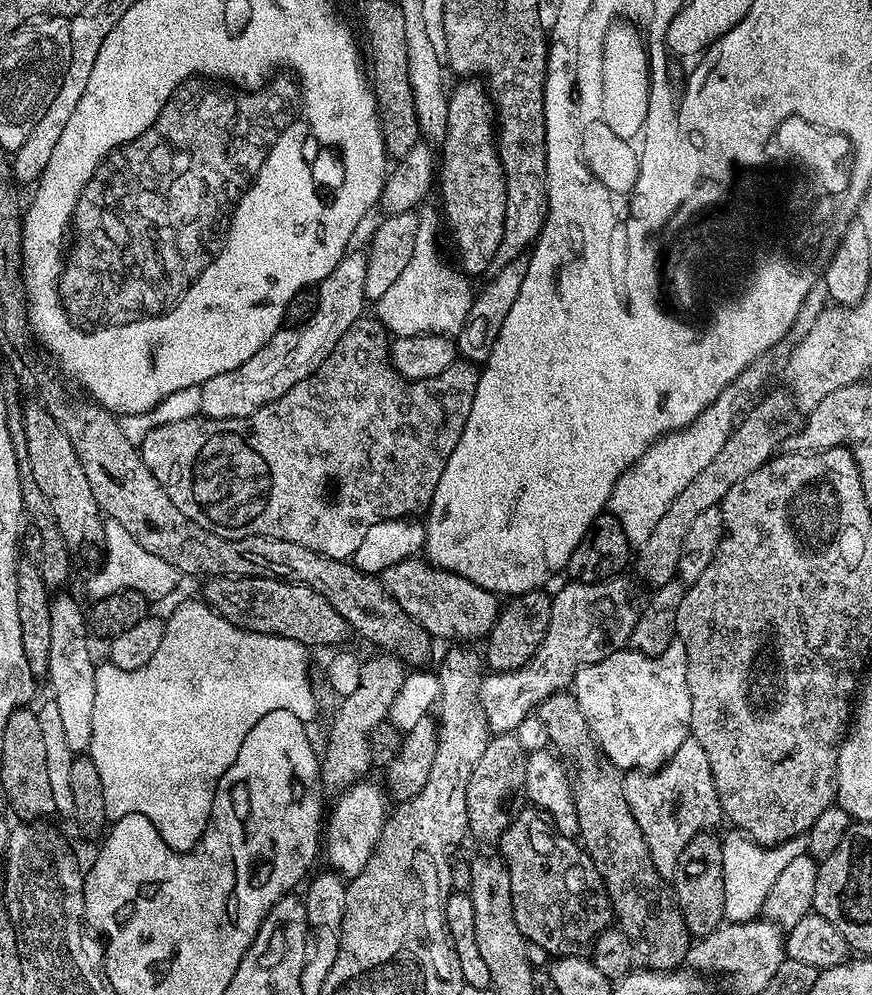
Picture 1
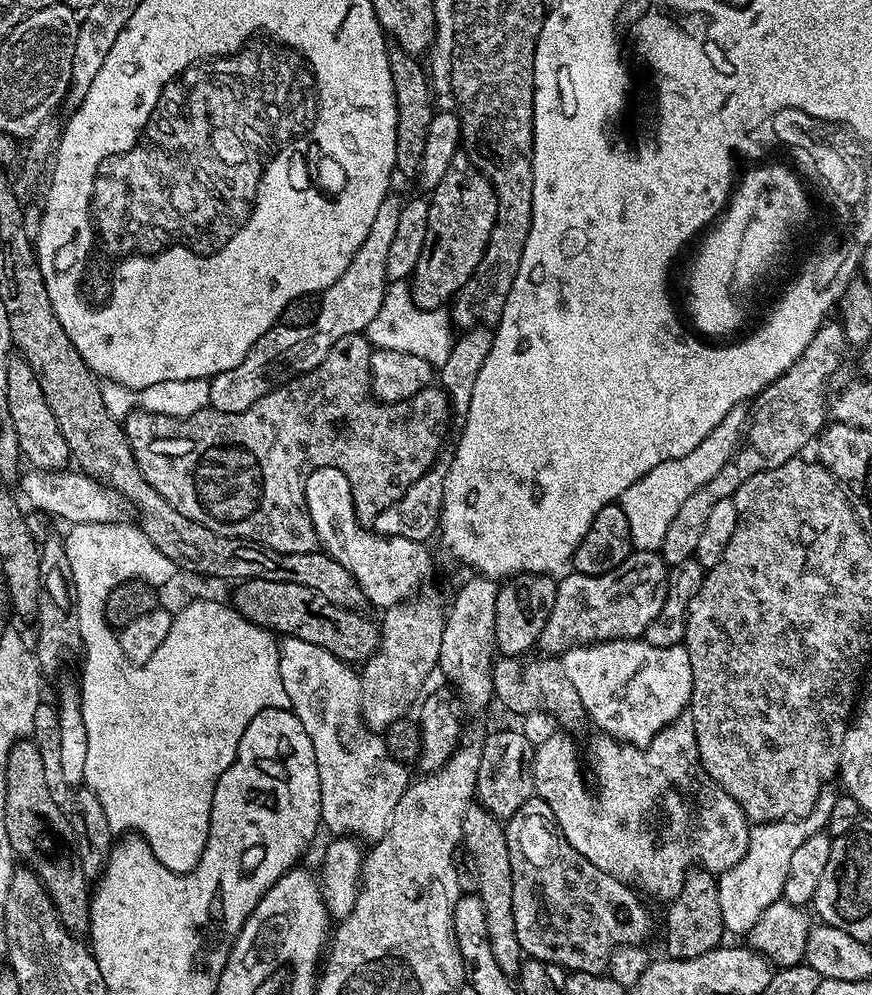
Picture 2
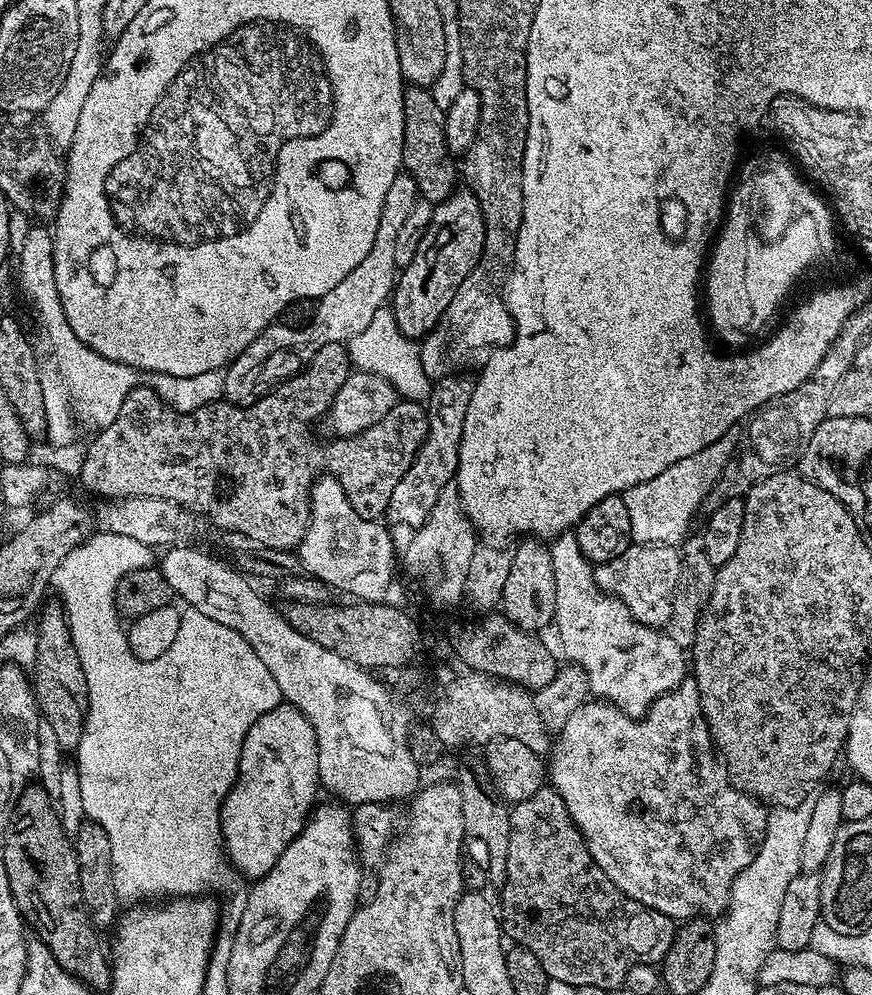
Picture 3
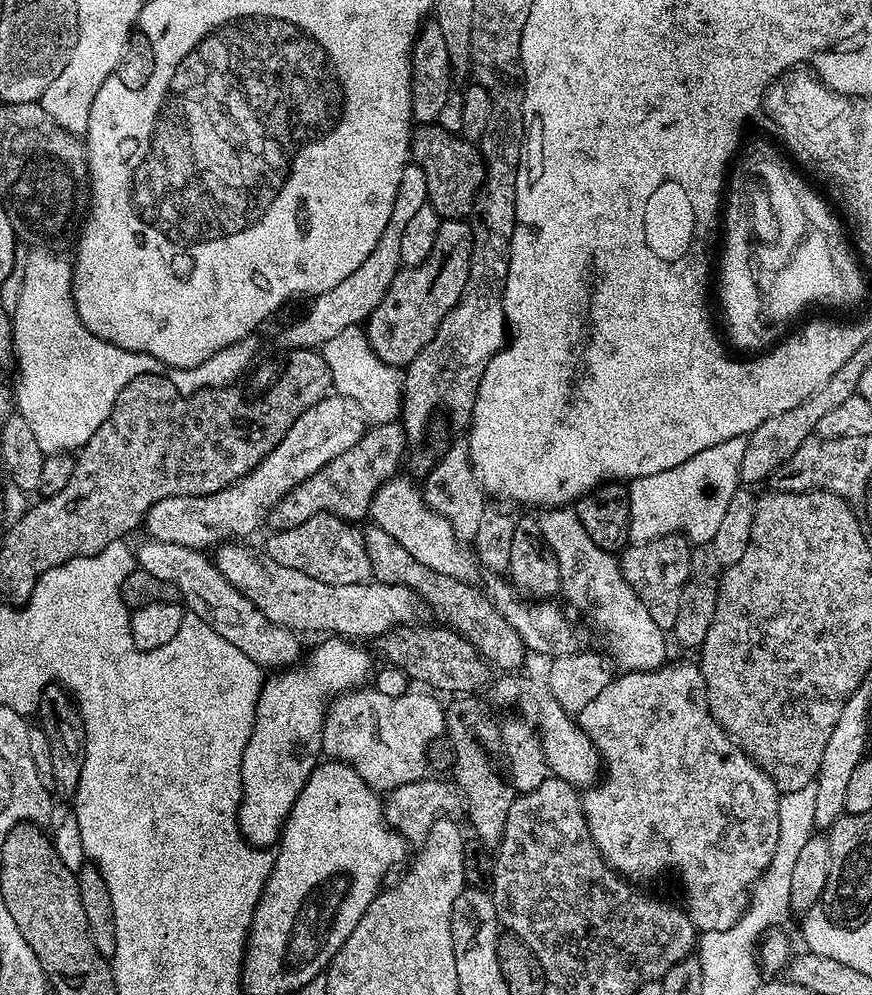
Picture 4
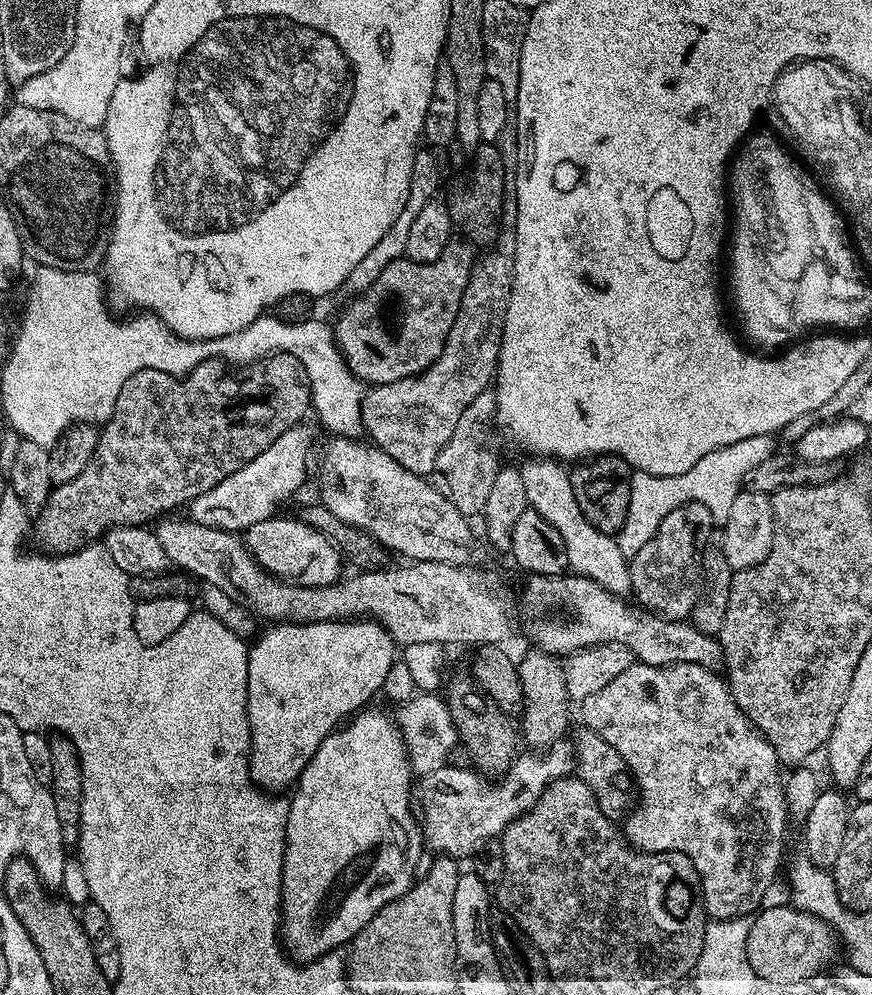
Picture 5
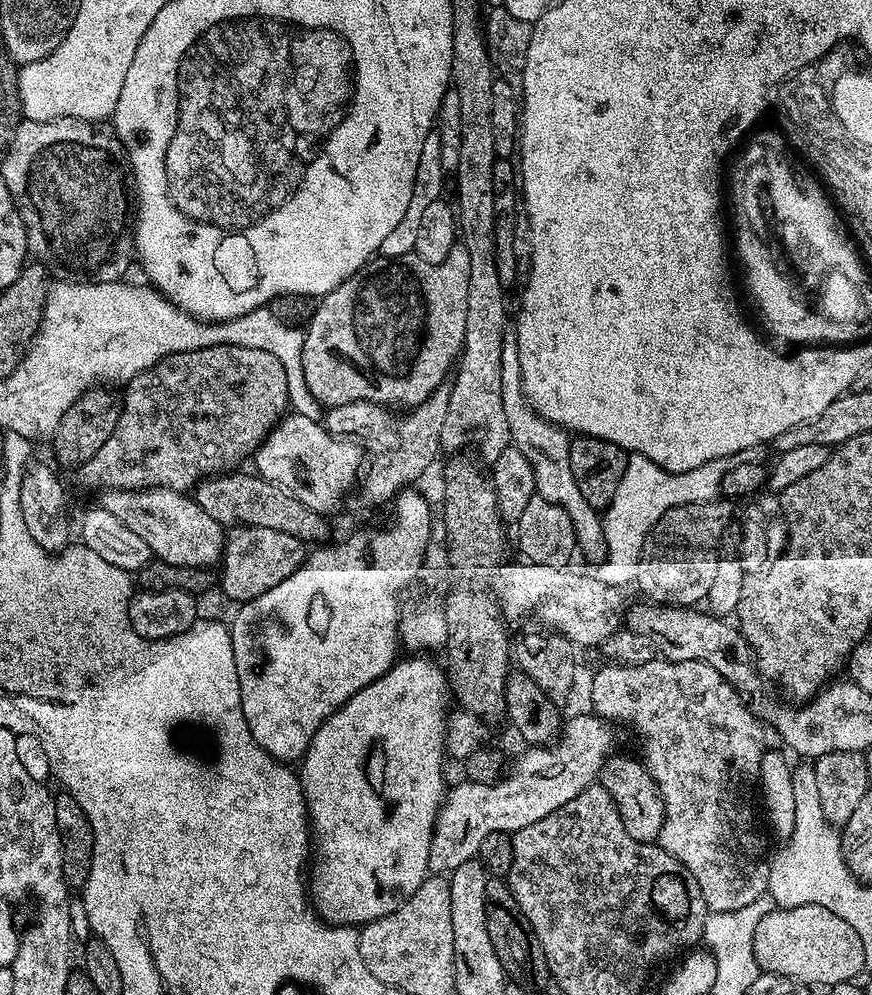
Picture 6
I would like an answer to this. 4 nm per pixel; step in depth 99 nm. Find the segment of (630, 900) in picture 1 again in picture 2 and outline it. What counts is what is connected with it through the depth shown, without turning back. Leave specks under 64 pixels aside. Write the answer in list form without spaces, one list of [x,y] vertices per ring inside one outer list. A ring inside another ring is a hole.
[[[536,654],[528,659],[506,656],[493,663],[492,690],[495,699],[501,700],[510,711],[517,714],[534,710],[548,712],[556,719],[557,725],[569,734],[582,731],[586,725],[582,698],[578,698],[578,690],[574,690],[566,674],[563,659],[552,654]]]

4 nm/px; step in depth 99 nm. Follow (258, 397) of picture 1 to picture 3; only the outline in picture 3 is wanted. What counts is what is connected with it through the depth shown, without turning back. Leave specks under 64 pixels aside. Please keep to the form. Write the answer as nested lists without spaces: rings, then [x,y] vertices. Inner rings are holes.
[[[401,170],[386,189],[382,218],[378,218],[378,234],[374,234],[374,246],[370,246],[366,258],[362,258],[362,262],[358,262],[358,266],[354,266],[354,270],[350,270],[350,274],[346,274],[346,278],[334,286],[334,290],[319,297],[311,324],[304,328],[288,328],[285,324],[273,322],[269,328],[262,330],[262,334],[258,334],[258,338],[254,338],[254,342],[250,342],[250,346],[246,346],[246,350],[242,350],[242,354],[238,354],[238,358],[224,372],[223,399],[227,403],[244,404],[251,401],[271,376],[284,371],[287,373],[288,364],[292,370],[299,369],[323,344],[349,342],[356,334],[366,330],[378,309],[389,303],[392,289],[396,287],[396,240],[402,222],[406,222],[419,199],[420,191],[414,178],[409,172]]]

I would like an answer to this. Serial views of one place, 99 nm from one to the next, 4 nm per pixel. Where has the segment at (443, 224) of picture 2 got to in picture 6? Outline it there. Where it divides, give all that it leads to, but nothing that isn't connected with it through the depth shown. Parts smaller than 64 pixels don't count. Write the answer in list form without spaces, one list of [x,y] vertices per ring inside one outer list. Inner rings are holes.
[[[457,246],[442,258],[442,262],[426,262],[421,256],[409,254],[389,259],[387,263],[383,259],[376,258],[359,268],[346,282],[342,282],[334,290],[330,290],[324,296],[319,297],[315,305],[312,321],[303,329],[304,345],[302,346],[302,370],[305,372],[306,386],[310,394],[318,400],[325,409],[337,408],[350,402],[374,402],[385,406],[401,404],[401,409],[407,410],[416,407],[430,394],[437,392],[449,379],[450,371],[457,363],[458,357],[464,346],[466,334],[466,293],[470,290],[470,254],[462,246]]]

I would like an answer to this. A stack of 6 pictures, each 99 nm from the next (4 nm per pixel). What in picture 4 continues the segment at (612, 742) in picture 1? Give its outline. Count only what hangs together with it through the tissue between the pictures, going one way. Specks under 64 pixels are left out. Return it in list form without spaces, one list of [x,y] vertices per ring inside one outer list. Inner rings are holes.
[[[571,507],[543,509],[536,516],[536,521],[542,530],[542,538],[546,538],[550,550],[554,550],[554,558],[558,558],[559,595],[565,596],[574,607],[581,608],[588,615],[589,622],[598,631],[604,632],[605,638],[608,639],[607,651],[615,667],[624,672],[652,672],[661,667],[669,659],[665,629],[660,628],[654,618],[650,618],[650,610],[642,606],[642,598],[632,589],[630,582],[626,582],[619,559],[613,553],[602,550],[602,546],[597,546],[590,539],[590,534],[586,534],[586,526],[582,526],[578,514]]]

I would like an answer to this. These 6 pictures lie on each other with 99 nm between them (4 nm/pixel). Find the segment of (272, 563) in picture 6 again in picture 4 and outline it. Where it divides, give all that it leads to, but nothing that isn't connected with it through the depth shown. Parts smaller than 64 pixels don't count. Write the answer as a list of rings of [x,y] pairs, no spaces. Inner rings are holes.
[[[320,512],[293,528],[273,531],[266,551],[274,562],[290,566],[290,570],[302,570],[318,582],[330,582],[334,586],[363,584],[372,575],[372,563],[364,549],[364,537],[355,532],[353,525],[335,512]]]

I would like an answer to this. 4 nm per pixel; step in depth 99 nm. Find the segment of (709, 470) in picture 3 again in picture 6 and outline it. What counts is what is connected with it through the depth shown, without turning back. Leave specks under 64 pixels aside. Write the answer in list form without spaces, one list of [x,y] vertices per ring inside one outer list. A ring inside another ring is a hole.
[[[639,454],[629,455],[622,482],[614,490],[614,498],[602,512],[604,546],[606,555],[599,565],[599,579],[617,586],[631,585],[638,574],[638,562],[642,546],[652,527],[674,506],[701,504],[720,496],[720,483],[730,464],[727,459],[717,458],[685,472],[667,472],[662,466],[650,462],[650,458]]]

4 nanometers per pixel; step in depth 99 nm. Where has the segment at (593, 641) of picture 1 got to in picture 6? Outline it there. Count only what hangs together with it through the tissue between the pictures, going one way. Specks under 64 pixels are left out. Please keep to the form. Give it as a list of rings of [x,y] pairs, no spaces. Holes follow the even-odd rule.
[[[717,498],[701,504],[674,506],[658,518],[642,546],[634,581],[635,587],[640,587],[653,605],[696,606],[707,601],[721,558],[716,547],[723,542],[724,531],[732,520],[731,507],[727,499]]]

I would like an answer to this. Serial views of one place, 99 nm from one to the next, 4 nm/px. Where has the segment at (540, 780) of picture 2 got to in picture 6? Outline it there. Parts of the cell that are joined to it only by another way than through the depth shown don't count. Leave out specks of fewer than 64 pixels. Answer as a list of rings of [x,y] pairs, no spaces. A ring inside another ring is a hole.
[[[657,658],[645,664],[608,662],[605,665],[605,668],[597,670],[596,677],[592,680],[592,705],[590,708],[600,719],[607,720],[613,725],[629,724],[634,731],[640,732],[641,738],[644,739],[642,763],[654,778],[654,782],[660,788],[660,797],[664,799],[664,825],[660,831],[659,847],[664,848],[674,858],[678,858],[683,864],[691,867],[693,876],[701,887],[702,896],[706,900],[709,912],[733,912],[734,910],[742,910],[742,906],[750,906],[750,902],[766,895],[770,878],[770,851],[768,852],[767,846],[764,845],[764,836],[760,833],[759,826],[756,825],[760,767],[766,751],[766,745],[764,745],[766,728],[761,717],[755,716],[744,697],[732,689],[730,682],[726,682],[726,678],[722,678],[722,674],[718,674],[718,670],[714,670],[714,666],[706,666],[706,662],[674,662]]]

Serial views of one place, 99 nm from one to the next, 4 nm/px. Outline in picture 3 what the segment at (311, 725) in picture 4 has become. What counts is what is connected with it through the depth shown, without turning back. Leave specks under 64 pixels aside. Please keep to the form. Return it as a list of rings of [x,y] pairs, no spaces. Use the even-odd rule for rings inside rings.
[[[287,702],[262,714],[242,742],[236,783],[220,808],[224,854],[241,877],[265,876],[282,858],[282,850],[294,842],[312,815],[319,784],[318,746],[307,718]]]

